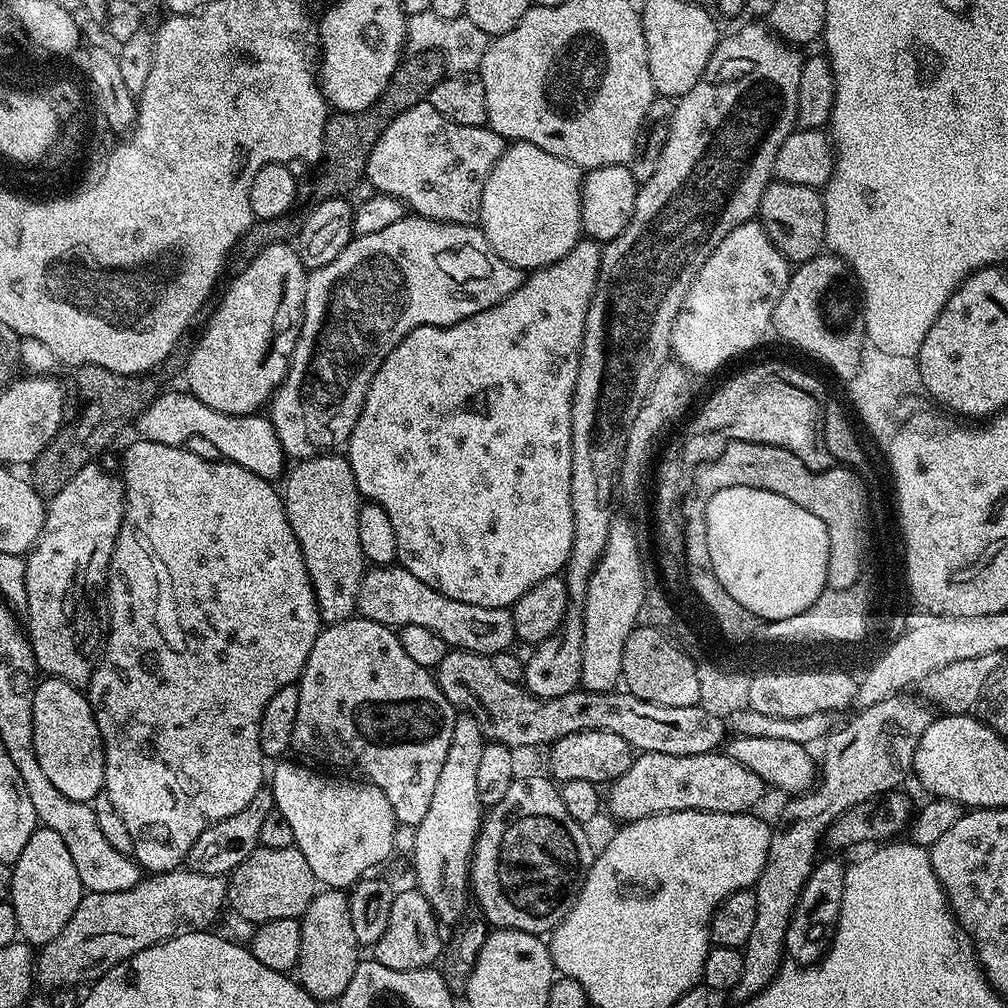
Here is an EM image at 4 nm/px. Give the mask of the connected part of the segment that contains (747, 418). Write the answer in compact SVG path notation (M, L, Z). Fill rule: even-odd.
M776 384L776 388L768 388L768 392L760 392L760 396L756 396L756 404L752 404L752 408L748 408L748 412L744 412L740 420L736 420L736 428L732 428L732 432L736 432L737 438L742 442L766 443L767 446L782 447L783 450L796 454L810 471L826 471L833 467L834 461L826 446L824 419L816 416L817 410L818 407L808 396L804 396L804 392L796 392L796 388L784 388L784 384Z

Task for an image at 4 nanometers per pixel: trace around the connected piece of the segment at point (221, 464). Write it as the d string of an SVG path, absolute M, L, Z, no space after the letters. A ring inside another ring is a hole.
M139 438L133 441L124 452L124 517L108 567L106 639L92 677L88 679L86 695L104 743L103 795L114 802L114 810L118 810L126 830L130 830L130 838L134 841L132 856L136 863L153 874L179 869L187 861L190 846L198 842L198 834L222 822L222 818L230 818L230 814L238 814L238 810L250 806L254 794L265 787L266 757L260 745L262 710L282 686L299 681L322 621L298 538L294 538L294 530L290 530L286 518L283 495L273 481L258 478L258 474L250 474L250 470L223 458L207 460L191 452L188 446L166 446Z

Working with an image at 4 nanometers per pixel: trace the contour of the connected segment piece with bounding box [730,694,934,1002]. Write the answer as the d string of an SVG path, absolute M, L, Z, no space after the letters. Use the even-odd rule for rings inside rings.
M912 694L891 696L869 708L861 708L849 724L841 723L823 741L824 757L818 760L818 779L807 792L791 797L780 812L780 821L772 828L766 866L754 885L758 915L754 930L742 949L744 969L738 986L730 996L737 1002L757 996L780 973L786 960L784 939L786 926L794 914L794 906L818 863L816 851L821 851L824 831L850 806L874 800L885 792L895 792L904 779L909 779L914 762L914 750L922 742L922 734L931 726L934 712L923 699Z

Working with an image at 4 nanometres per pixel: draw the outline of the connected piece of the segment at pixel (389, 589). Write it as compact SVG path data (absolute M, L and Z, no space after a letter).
M402 566L369 567L360 583L356 612L363 619L387 624L393 630L407 624L426 626L426 630L434 630L434 634L438 634L438 638L442 638L449 649L473 652L489 658L499 652L509 651L517 643L514 618L509 609L470 606L470 602L446 598L446 594L438 594L438 590L414 578L414 574Z

